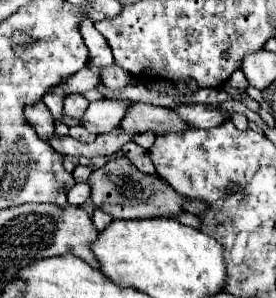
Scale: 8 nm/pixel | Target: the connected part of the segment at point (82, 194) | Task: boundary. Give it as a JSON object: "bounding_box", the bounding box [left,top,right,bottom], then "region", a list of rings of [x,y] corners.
{"bounding_box":[68,181,90,205],"region":[[[84,181],[84,183],[76,183],[70,191],[68,191],[68,203],[70,205],[82,205],[88,197],[90,197],[90,185],[88,185],[88,181]]]}

